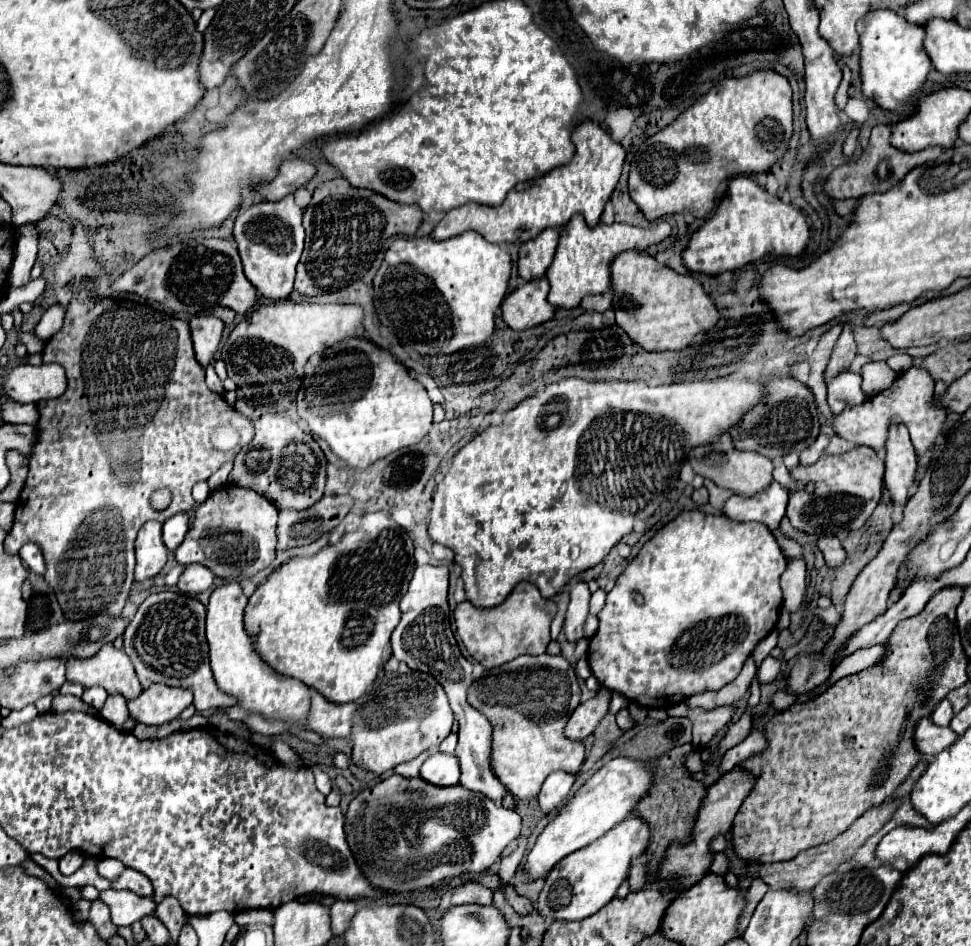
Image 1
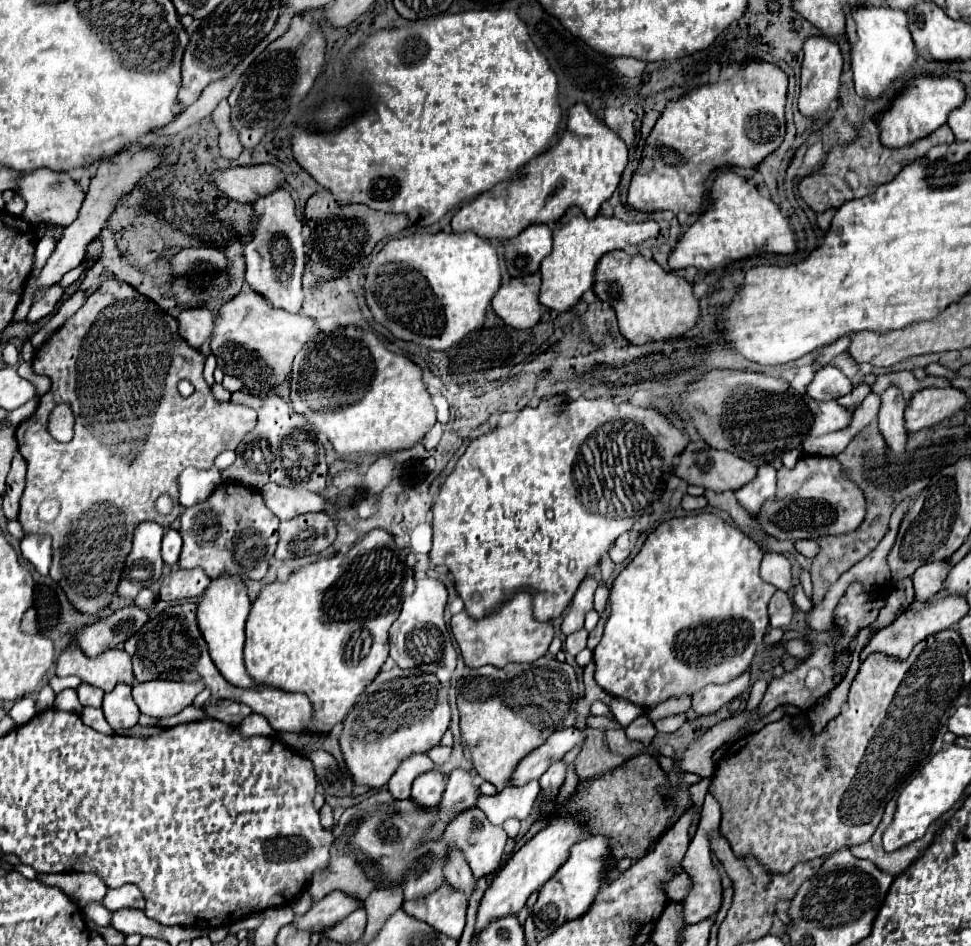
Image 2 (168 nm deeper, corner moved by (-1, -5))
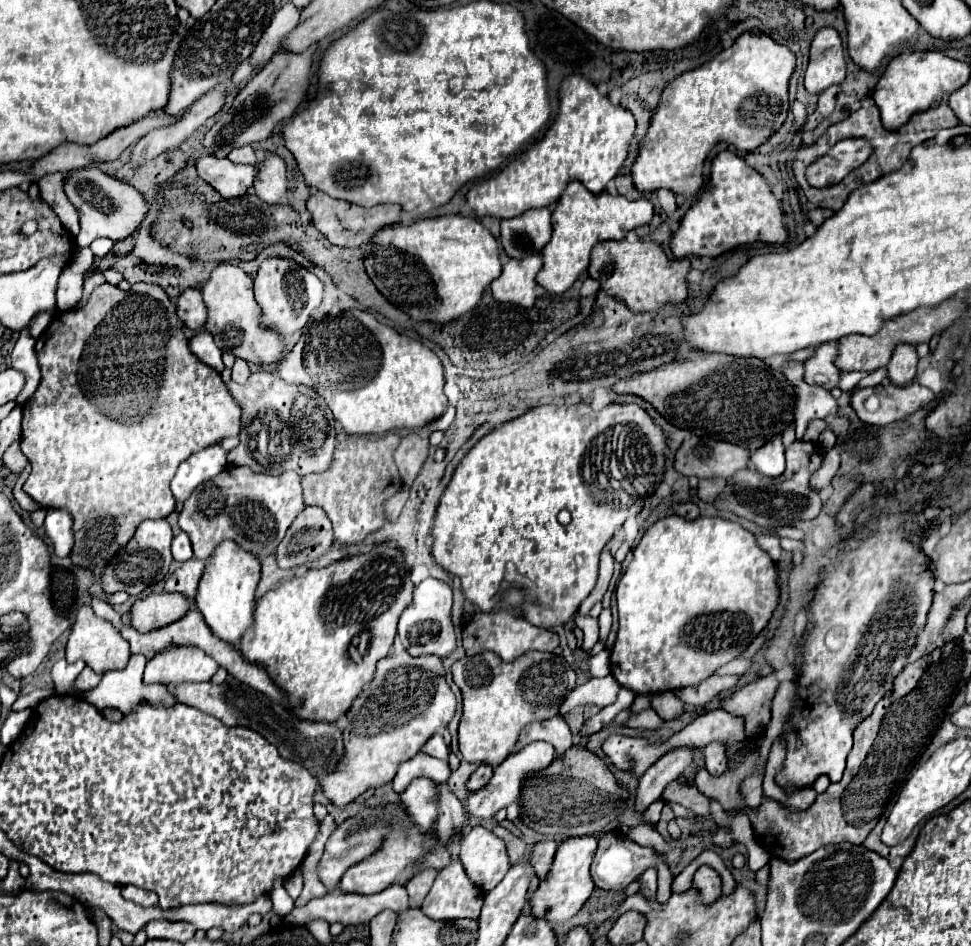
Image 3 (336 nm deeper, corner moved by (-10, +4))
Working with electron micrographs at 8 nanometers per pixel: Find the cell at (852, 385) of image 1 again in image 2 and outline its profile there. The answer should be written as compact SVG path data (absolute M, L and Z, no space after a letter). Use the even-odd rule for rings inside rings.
M825 365L819 371L815 371L813 381L807 385L807 395L817 401L829 401L839 399L847 393L851 393L851 381L841 373L841 369L833 365Z

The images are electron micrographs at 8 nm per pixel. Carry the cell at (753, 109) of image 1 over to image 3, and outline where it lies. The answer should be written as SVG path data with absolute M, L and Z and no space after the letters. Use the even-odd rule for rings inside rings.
M754 30L742 34L730 48L722 50L708 64L688 70L672 80L662 92L660 104L652 114L648 134L642 140L640 154L632 166L634 186L640 192L654 192L660 188L672 190L684 198L696 196L704 184L704 162L710 150L726 142L740 152L754 152L774 132L780 130L788 116L788 82L796 66L796 56L770 36Z

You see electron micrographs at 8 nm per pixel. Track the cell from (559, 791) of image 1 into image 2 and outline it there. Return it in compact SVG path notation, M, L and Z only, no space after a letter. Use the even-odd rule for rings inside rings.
M555 761L551 763L551 767L541 775L541 789L545 795L553 797L559 793L561 785L565 781L565 763L563 761Z

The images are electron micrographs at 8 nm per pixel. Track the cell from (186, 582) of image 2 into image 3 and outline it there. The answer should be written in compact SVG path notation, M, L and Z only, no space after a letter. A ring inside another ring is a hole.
M196 558L186 560L184 564L180 564L180 568L174 574L170 574L166 578L164 590L178 592L178 594L184 594L188 600L194 600L200 578L204 574L204 566L206 566L206 562L202 562L202 560L196 560Z

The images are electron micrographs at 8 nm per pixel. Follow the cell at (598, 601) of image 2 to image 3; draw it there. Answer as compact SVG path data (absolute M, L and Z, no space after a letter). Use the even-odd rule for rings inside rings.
M604 608L602 610L602 614L598 616L598 622L600 622L600 640L606 642L608 632L610 632L610 626L612 626L612 612L610 612L610 608Z

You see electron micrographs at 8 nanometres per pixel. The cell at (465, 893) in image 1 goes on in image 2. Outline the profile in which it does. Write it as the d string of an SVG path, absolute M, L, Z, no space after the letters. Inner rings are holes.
M457 847L447 851L445 865L443 865L443 875L445 875L445 881L451 883L453 887L457 887L465 893L473 893L475 879L471 875L471 869L469 869L463 853L457 851Z

